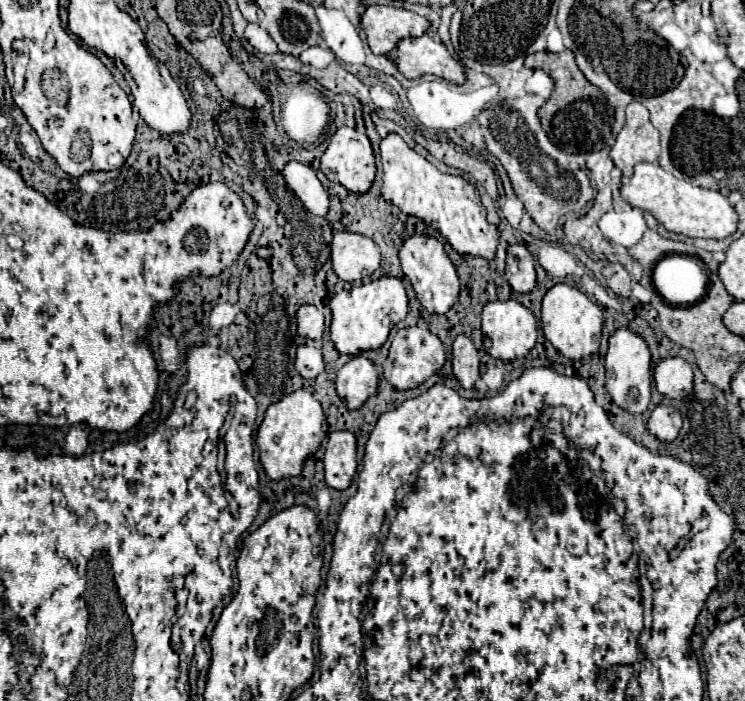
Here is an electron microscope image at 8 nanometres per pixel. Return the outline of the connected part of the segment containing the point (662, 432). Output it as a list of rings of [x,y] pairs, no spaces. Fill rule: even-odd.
[[[658,404],[648,420],[648,430],[660,440],[660,442],[674,442],[682,428],[682,416],[674,406]]]

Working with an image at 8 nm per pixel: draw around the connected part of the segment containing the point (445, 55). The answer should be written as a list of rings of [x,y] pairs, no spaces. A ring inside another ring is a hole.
[[[422,34],[422,36],[412,36],[412,38],[404,38],[396,44],[394,48],[396,52],[396,66],[398,70],[406,76],[406,78],[420,78],[422,74],[436,74],[452,84],[464,84],[466,82],[466,76],[464,76],[464,68],[460,62],[456,62],[450,52],[446,50],[446,46],[442,42],[436,42],[432,40],[428,34]]]

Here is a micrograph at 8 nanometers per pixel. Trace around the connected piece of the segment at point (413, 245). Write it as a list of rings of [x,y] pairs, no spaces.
[[[412,236],[400,248],[400,262],[406,278],[410,280],[418,300],[422,306],[432,314],[446,314],[458,300],[460,294],[460,280],[456,268],[452,266],[450,258],[444,252],[444,246],[434,236]]]

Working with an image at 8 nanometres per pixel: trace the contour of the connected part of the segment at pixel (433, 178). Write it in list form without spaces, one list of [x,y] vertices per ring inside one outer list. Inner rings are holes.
[[[388,134],[380,144],[384,166],[382,196],[408,216],[416,216],[430,228],[438,230],[458,254],[480,256],[492,260],[498,246],[498,230],[488,224],[486,210],[480,202],[478,190],[462,176],[438,172],[426,158],[416,154],[398,134]]]

